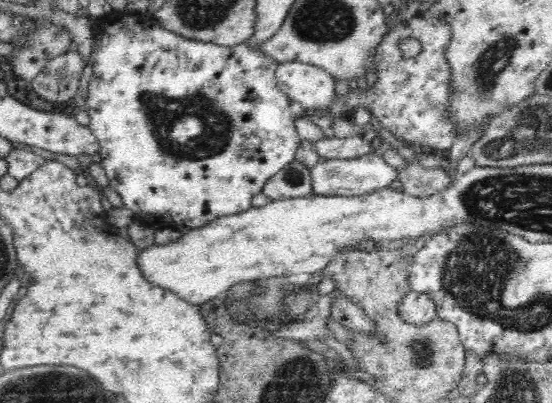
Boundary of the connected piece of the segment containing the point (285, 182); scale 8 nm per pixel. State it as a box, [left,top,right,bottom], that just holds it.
[262,159,314,200]

